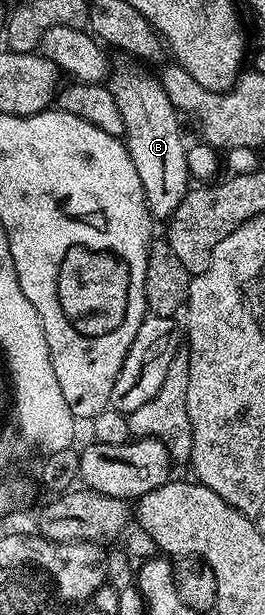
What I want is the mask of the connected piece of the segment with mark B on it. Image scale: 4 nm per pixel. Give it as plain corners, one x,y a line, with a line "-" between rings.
136,67
113,70
106,86
118,105
118,113
122,113
122,139
130,153
130,161
134,161
134,169
138,169
138,181
142,181
148,212
153,220
167,221
190,189
188,147
180,132
181,116
159,78
148,72
151,70

